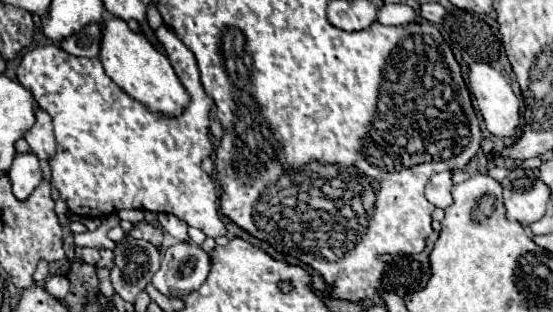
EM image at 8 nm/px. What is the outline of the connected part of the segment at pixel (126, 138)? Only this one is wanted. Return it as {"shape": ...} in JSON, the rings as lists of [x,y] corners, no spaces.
{"shape":[[[161,25],[155,35],[163,43],[177,77],[191,95],[191,103],[179,119],[161,119],[157,113],[151,113],[147,107],[131,99],[105,75],[97,57],[75,57],[57,45],[35,47],[23,55],[17,67],[17,79],[33,93],[39,107],[45,109],[53,119],[57,153],[49,161],[53,171],[51,185],[59,189],[67,207],[81,217],[105,217],[121,209],[143,209],[153,213],[171,213],[187,225],[201,229],[209,237],[227,235],[227,227],[221,221],[221,213],[217,211],[215,183],[201,167],[203,159],[213,151],[209,141],[209,109],[213,101],[209,99],[207,107],[207,93],[199,81],[195,55],[183,45],[183,41],[179,41],[167,25]]]}

